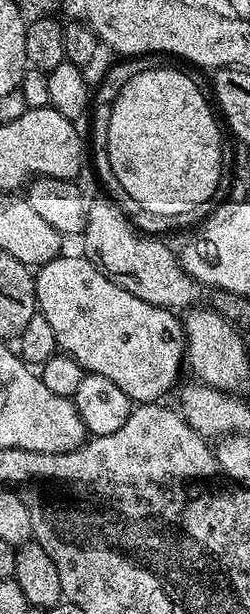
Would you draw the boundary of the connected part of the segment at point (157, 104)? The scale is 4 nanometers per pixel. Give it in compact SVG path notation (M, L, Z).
M166 64L155 70L140 72L140 76L132 76L132 80L128 80L128 84L124 84L124 88L120 88L120 96L116 96L113 106L110 108L106 159L110 162L110 167L114 173L114 181L120 184L120 188L124 193L128 196L132 196L132 200L136 200L136 204L140 204L140 208L143 212L159 214L162 218L167 218L168 216L180 216L184 212L192 212L193 210L201 211L203 209L202 205L217 192L218 185L222 182L223 131L220 129L220 122L216 117L216 110L212 105L211 99L207 97L207 95L206 98L202 95L201 88L198 87L184 71L169 70L169 65Z

